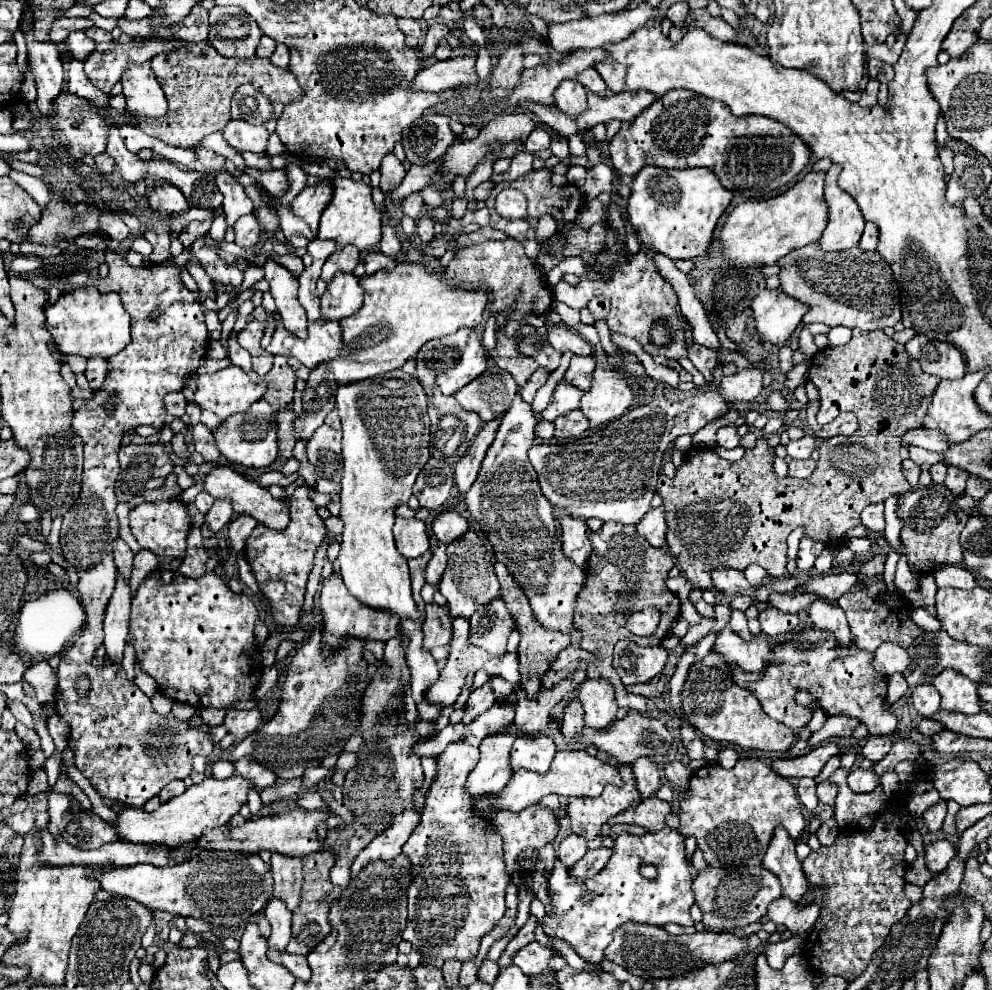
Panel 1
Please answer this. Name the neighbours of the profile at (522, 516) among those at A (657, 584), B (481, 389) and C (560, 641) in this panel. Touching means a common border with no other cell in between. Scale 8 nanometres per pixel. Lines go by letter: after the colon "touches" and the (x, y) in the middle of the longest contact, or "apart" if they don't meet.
A: touches (575, 601)
B: touches (510, 405)
C: touches (529, 601)

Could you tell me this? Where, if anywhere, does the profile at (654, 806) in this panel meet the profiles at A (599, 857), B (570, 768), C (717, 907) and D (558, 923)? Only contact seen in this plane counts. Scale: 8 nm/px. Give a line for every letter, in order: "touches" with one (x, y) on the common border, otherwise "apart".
A: apart
B: apart
C: apart
D: touches (657, 831)

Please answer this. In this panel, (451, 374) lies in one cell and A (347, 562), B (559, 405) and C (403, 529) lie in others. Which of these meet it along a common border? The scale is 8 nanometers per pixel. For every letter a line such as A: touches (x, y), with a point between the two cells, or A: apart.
A: touches (420, 384)
B: apart
C: apart

